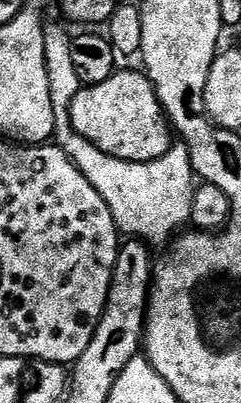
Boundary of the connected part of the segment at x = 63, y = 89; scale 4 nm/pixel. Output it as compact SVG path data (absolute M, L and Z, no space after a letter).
M48 25L45 29L45 60L51 85L51 99L55 109L54 141L77 164L81 176L97 188L97 193L105 204L109 204L109 212L113 212L115 227L120 235L130 236L135 240L146 240L152 247L162 247L168 241L167 230L171 226L188 225L191 217L191 201L195 195L197 177L193 164L190 163L189 148L182 144L173 144L165 156L148 162L130 162L117 160L101 148L89 144L85 136L81 136L71 126L71 105L73 96L81 88L77 71L73 68L73 52L71 51L70 33L66 34L59 26Z

